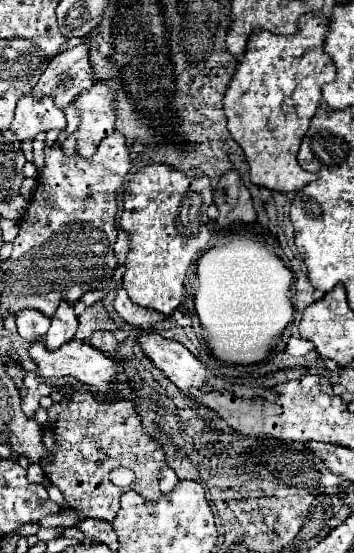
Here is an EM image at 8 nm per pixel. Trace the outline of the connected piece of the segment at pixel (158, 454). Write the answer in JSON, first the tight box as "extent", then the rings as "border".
{"extent":[44,392,166,520],"border":[[[74,392],[70,400],[50,406],[48,420],[44,424],[44,442],[56,456],[56,462],[44,466],[44,472],[64,494],[68,506],[80,512],[80,516],[114,520],[122,490],[110,482],[112,468],[130,468],[136,474],[130,488],[140,496],[160,496],[158,474],[166,466],[164,450],[150,438],[136,414],[134,402],[126,398],[100,402],[92,392]]]}

